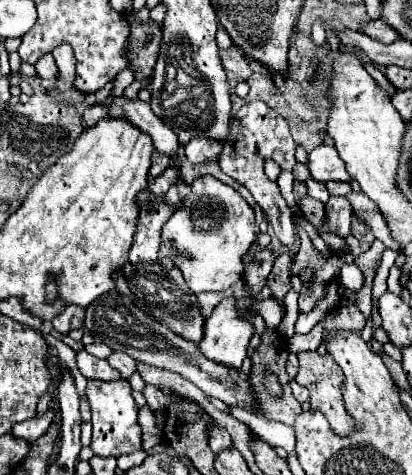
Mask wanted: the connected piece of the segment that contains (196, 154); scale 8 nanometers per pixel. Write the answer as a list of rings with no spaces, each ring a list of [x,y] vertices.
[[[191,138],[191,142],[187,142],[185,146],[185,154],[187,154],[187,160],[193,164],[219,160],[221,142],[215,142],[209,138]]]

